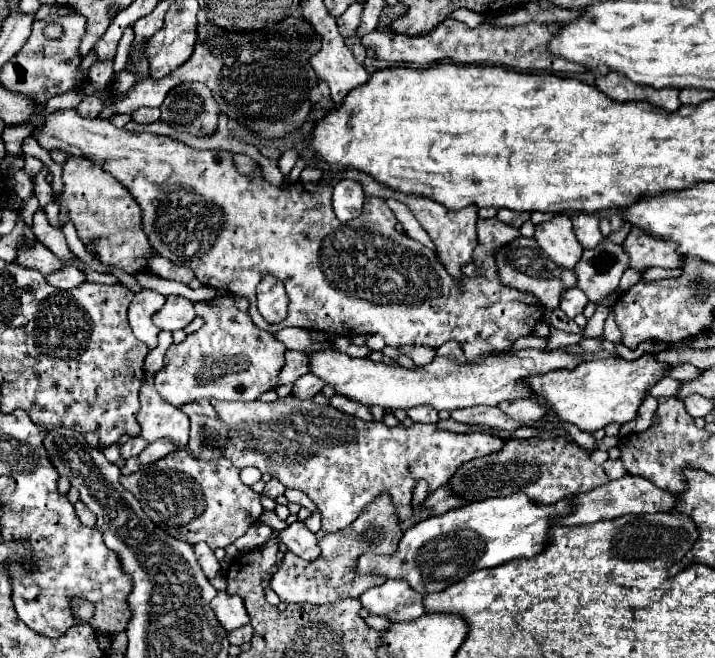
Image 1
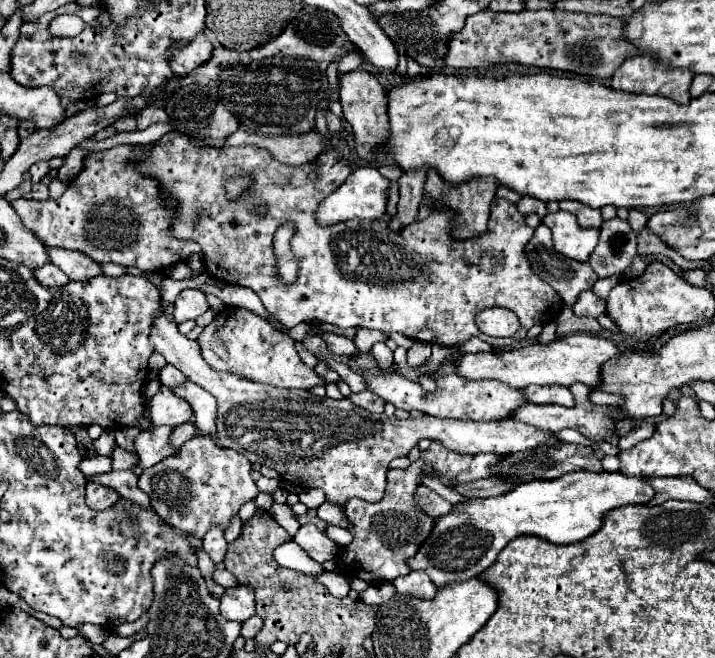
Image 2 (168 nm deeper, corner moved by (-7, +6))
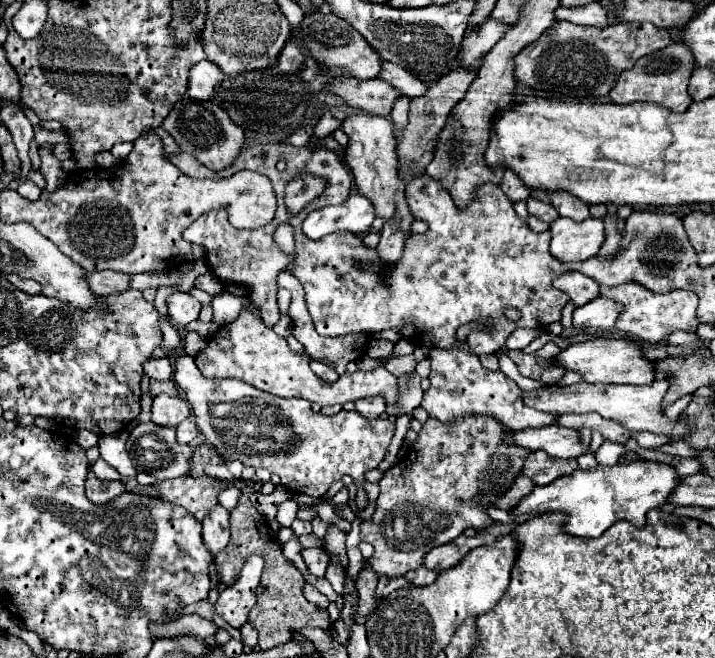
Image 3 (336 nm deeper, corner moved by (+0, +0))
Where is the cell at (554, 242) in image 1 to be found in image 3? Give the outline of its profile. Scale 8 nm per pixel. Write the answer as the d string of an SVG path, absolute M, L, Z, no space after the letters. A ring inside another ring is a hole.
M557 218L549 226L549 234L551 254L559 262L585 262L603 244L603 220L587 218L585 222L573 222L569 218Z

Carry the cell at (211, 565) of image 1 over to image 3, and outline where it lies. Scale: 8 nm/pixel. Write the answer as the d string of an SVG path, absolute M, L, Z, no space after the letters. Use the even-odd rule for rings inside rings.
M215 506L203 520L203 544L211 556L221 552L229 542L229 512Z

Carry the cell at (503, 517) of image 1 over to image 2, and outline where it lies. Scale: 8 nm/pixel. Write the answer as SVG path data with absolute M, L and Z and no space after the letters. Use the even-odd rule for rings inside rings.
M570 472L554 480L536 480L536 482L524 482L516 486L512 492L488 498L488 500L468 500L466 504L458 504L454 512L440 516L436 520L432 536L420 546L414 558L408 560L408 566L412 570L426 572L432 582L440 588L454 580L468 580L478 574L482 574L486 568L490 568L496 562L498 552L512 540L522 534L540 536L554 544L572 544L578 542L590 534L594 534L600 526L604 516L620 506L626 504L648 504L654 498L654 488L648 486L644 478L628 478L622 472Z

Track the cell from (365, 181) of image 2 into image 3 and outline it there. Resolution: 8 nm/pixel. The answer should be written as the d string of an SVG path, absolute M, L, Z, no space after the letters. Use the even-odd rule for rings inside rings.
M353 192L345 202L337 206L325 206L315 210L303 220L303 232L307 238L319 240L327 234L349 230L353 234L365 234L375 220L375 208L367 196Z

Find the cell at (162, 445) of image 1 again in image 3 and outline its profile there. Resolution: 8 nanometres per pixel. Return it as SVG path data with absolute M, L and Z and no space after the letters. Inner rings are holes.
M185 420L183 424L179 424L179 426L177 426L177 442L181 442L181 444L189 444L189 442L193 442L193 440L195 440L197 432L199 432L199 430L197 430L195 422Z

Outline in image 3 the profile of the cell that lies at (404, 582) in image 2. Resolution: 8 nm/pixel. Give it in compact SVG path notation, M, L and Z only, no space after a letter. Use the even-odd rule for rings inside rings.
M417 568L405 574L405 580L409 580L413 586L429 586L435 582L435 578L437 578L437 572L427 568Z

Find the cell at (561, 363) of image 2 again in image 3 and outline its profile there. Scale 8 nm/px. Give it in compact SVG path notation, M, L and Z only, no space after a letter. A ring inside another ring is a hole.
M625 340L581 342L581 344L573 344L565 350L561 350L561 354L557 358L553 358L551 362L547 362L547 360L537 360L537 362L541 368L559 366L563 370L579 372L583 376L583 380L589 384L651 384L655 380L653 364L643 358L639 346L629 344Z

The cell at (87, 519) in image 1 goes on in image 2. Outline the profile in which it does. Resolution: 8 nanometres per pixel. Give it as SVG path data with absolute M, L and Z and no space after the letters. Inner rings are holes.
M88 482L88 488L86 488L86 504L90 508L94 508L94 510L106 510L118 498L120 498L120 494L114 488L102 486L98 482Z

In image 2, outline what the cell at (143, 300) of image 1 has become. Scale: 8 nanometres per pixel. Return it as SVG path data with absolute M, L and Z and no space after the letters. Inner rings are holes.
M166 308L156 320L156 326L152 326L150 342L168 364L182 370L188 380L196 382L216 398L216 440L220 446L238 450L244 456L254 456L258 464L276 470L282 480L292 486L320 488L326 492L328 502L340 506L344 506L348 498L380 502L386 488L388 464L398 456L406 456L422 438L440 440L444 446L460 454L512 454L534 450L536 446L560 446L562 442L548 430L512 418L498 422L472 422L442 420L424 414L420 418L398 420L396 416L388 418L386 414L370 414L348 398L318 398L308 390L272 388L244 376L212 370L200 356L198 344L178 332L176 322L166 314Z

